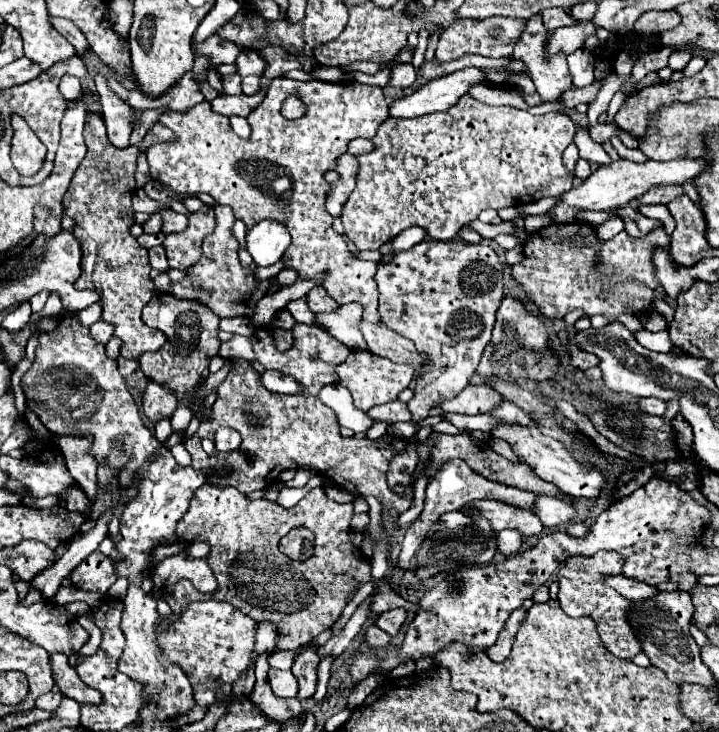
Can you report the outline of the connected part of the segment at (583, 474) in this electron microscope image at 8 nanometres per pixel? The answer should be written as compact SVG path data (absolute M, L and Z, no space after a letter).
M498 423L496 427L490 429L490 437L496 437L496 439L504 439L506 443L510 443L512 451L524 461L530 465L530 469L542 477L544 481L548 483L554 483L560 491L572 495L572 497L598 497L600 493L600 487L604 483L602 475L594 469L586 469L582 467L572 455L570 451L556 439L548 437L548 435L542 435L542 431L532 425L532 427L522 427L518 423Z

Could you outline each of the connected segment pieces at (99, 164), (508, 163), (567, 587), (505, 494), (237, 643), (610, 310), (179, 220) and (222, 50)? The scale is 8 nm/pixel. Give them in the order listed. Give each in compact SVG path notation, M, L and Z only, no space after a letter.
M90 121L90 129L84 129L88 153L78 165L64 195L66 215L74 219L74 237L82 247L82 275L74 285L78 289L92 289L100 295L102 321L110 323L114 327L114 337L122 339L120 355L126 359L138 359L140 353L148 351L148 339L166 339L162 331L150 329L134 313L134 289L148 289L150 263L148 249L142 247L128 229L134 223L130 199L136 191L136 155L138 151L146 151L150 145L168 139L174 139L174 133L162 125L154 125L138 147L118 149L108 141L102 121Z
M468 93L462 95L458 99L458 103L452 105L450 109L446 109L444 113L432 113L432 115L416 117L416 119L392 119L390 117L378 127L378 133L372 137L374 149L356 157L358 159L356 189L350 193L348 201L344 203L342 215L340 215L342 225L344 225L344 233L356 245L356 249L360 249L360 251L362 249L380 249L380 245L394 239L400 231L404 231L412 225L418 225L418 227L426 229L428 235L438 239L438 241L450 241L460 231L460 227L464 223L476 219L480 215L480 211L484 211L484 209L504 209L504 207L512 207L516 203L530 203L530 201L538 201L542 197L560 195L560 193L568 191L574 183L574 173L570 173L562 163L562 153L572 143L574 133L576 133L576 125L572 123L570 117L566 117L562 113L532 115L530 111L522 111L522 109L514 109L514 107L488 107L488 105L476 101L474 97L470 97Z
M602 551L602 553L596 553L592 557L582 557L582 555L568 557L564 561L563 567L559 568L557 575L558 601L564 613L570 617L592 617L592 621L596 623L602 645L612 655L616 655L620 659L630 659L636 653L640 653L638 639L630 631L630 625L628 625L630 601L602 583L604 575L620 575L620 573L622 573L622 557L614 551Z
M458 459L442 465L442 469L430 479L430 483L426 487L426 501L424 501L424 511L420 515L420 521L410 523L408 529L406 529L406 535L404 535L404 541L402 541L402 553L400 553L400 559L398 559L398 567L402 567L402 569L410 569L412 567L410 561L414 559L414 555L420 549L422 541L426 539L428 529L432 527L434 521L438 521L438 517L442 513L458 511L464 503L474 501L474 499L496 499L496 501L506 501L506 503L522 507L522 509L532 509L532 505L536 501L536 495L528 493L528 491L520 491L516 487L508 487L508 485L500 485L500 483L488 481L486 477L476 475L464 461L458 461Z
M208 599L188 605L182 617L172 617L168 631L156 637L162 647L162 655L168 661L180 665L192 681L202 681L204 687L212 687L220 681L236 681L238 675L246 671L254 649L254 633L256 623L248 615L228 603Z
M576 221L574 225L548 225L536 233L530 233L526 243L528 247L524 247L524 259L510 267L510 275L522 287L526 299L532 301L538 307L538 311L548 319L562 319L566 313L574 309L582 309L584 317L604 315L610 323L616 321L616 317L622 313L640 319L654 309L654 303L658 299L666 301L668 297L668 293L656 277L654 265L654 249L668 249L670 245L670 237L664 231L664 225L654 227L646 237L630 237L626 231L620 231L616 237L600 241L594 225Z
M160 209L154 215L162 217L162 233L180 233L186 229L188 225L188 217L182 213L176 213L172 209Z
M216 35L208 37L208 39L202 41L202 43L194 43L192 49L194 49L194 55L196 55L196 57L198 57L198 55L210 57L210 59L212 59L212 61L210 61L210 67L214 67L216 71L218 71L218 67L224 65L224 63L234 63L236 57L238 57L238 53L240 53L238 45L234 45L234 43L230 43L230 41L222 41L222 39L216 37Z

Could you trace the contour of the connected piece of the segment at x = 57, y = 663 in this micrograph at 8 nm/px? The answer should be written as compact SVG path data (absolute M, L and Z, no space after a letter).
M64 653L50 655L50 667L56 685L64 695L76 699L78 703L100 703L100 693L82 683L82 679L78 677L76 669L70 667L68 657Z

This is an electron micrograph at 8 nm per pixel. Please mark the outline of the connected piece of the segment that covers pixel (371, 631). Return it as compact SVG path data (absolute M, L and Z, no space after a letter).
M370 625L366 629L366 637L364 639L366 639L366 643L370 647L385 647L390 641L390 636L388 633L384 633L382 629L378 629L376 625Z

